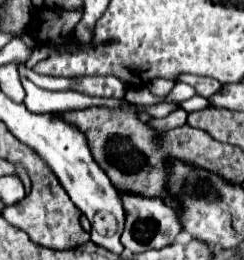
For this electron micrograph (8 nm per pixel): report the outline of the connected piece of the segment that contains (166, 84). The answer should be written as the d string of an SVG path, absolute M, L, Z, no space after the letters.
M156 78L148 83L148 89L158 97L166 97L172 91L172 87L174 87L174 81L170 79Z

